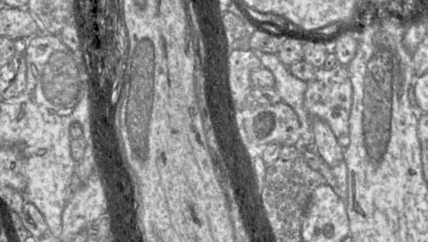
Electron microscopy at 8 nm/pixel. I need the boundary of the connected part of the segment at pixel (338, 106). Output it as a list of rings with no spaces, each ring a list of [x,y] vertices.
[[[337,64],[334,68],[330,70],[325,70],[323,68],[316,69],[313,78],[307,82],[307,89],[305,92],[304,107],[311,117],[311,126],[312,126],[312,119],[321,119],[325,121],[331,128],[332,132],[334,133],[338,143],[344,149],[350,143],[349,117],[352,106],[352,93],[353,93],[352,83],[350,80],[347,66],[341,64]]]

